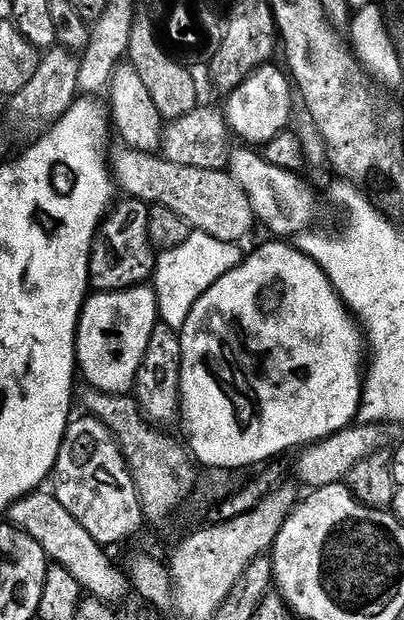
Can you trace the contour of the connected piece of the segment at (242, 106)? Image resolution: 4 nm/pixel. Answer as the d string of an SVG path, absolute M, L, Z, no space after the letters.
M265 64L260 66L259 69L249 74L247 80L243 84L238 85L225 97L226 108L224 107L224 115L228 121L231 133L236 137L240 136L250 146L265 146L274 136L281 134L284 129L287 129L291 123L292 116L292 92L294 96L294 88L289 78L289 75L284 73L275 64Z

